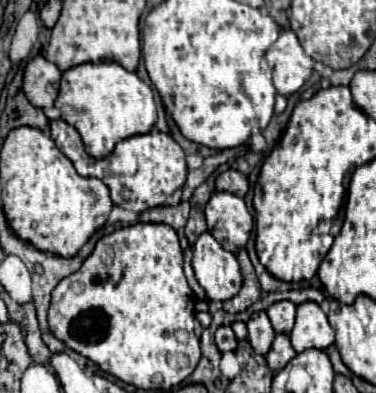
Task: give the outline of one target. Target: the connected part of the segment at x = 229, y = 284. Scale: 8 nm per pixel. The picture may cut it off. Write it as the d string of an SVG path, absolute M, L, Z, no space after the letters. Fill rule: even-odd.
M203 232L193 244L193 272L211 302L233 298L243 284L237 258L223 250L209 232Z

